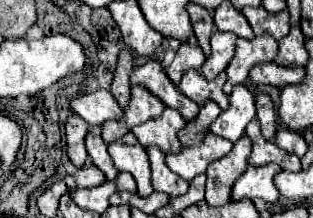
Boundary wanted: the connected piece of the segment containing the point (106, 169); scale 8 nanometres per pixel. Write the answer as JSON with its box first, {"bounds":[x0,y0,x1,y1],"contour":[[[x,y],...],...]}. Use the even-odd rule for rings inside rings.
{"bounds":[85,126,117,180],"contour":[[[89,126],[85,146],[87,146],[87,154],[91,156],[93,164],[105,174],[107,180],[113,180],[117,176],[117,170],[115,170],[111,156],[107,152],[107,144],[101,138],[101,126]]]}

